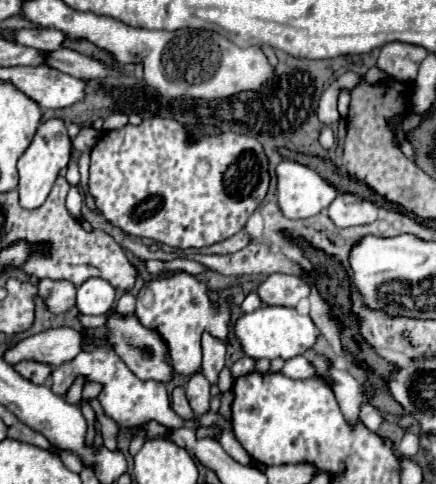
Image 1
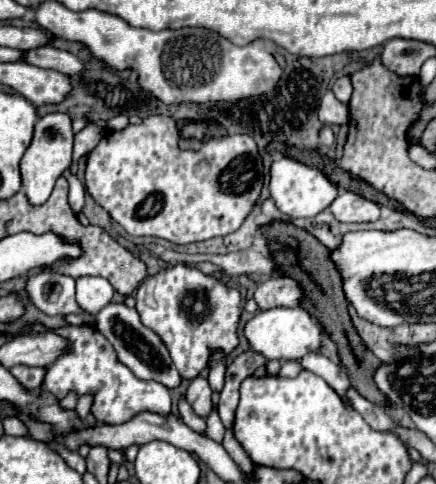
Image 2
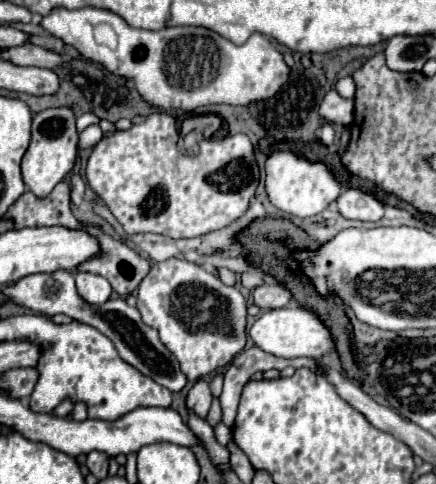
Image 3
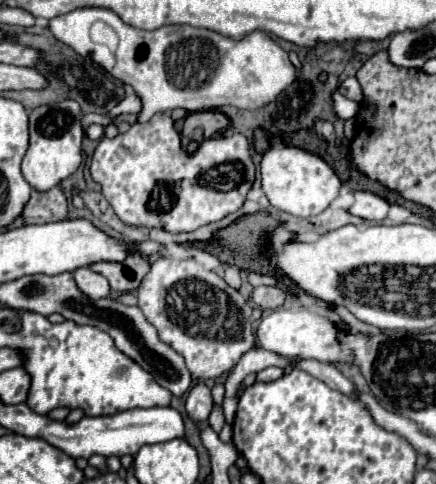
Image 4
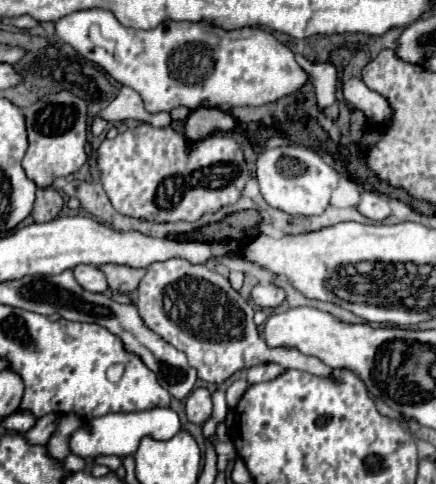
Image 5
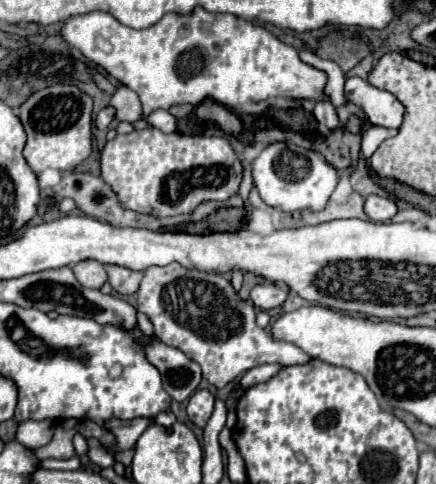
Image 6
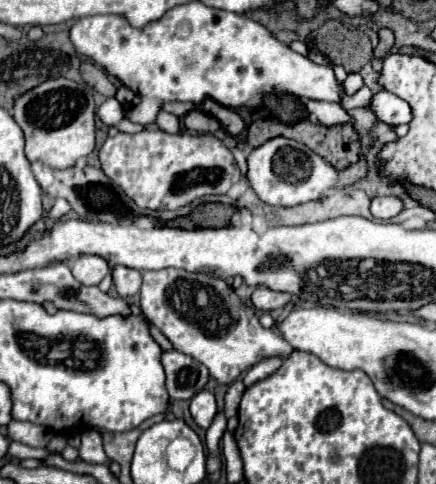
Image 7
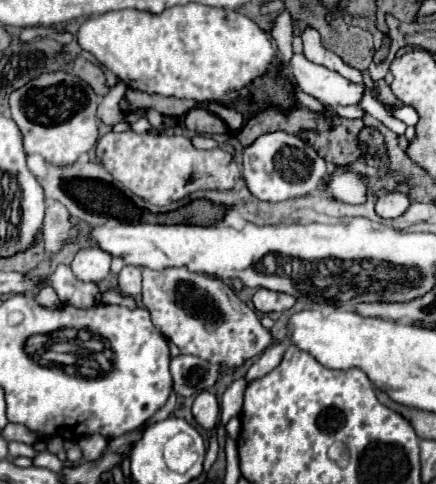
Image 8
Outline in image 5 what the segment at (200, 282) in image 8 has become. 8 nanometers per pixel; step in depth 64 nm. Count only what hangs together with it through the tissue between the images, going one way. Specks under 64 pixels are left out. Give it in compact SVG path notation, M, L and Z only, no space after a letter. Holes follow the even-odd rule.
M176 258L150 264L136 294L136 308L144 324L168 344L184 352L190 366L198 370L198 378L206 382L222 384L240 370L270 362L284 368L306 370L316 376L328 376L332 372L332 368L322 364L318 358L304 356L294 348L270 348L252 320L252 304L230 286L228 278L206 266L194 266Z

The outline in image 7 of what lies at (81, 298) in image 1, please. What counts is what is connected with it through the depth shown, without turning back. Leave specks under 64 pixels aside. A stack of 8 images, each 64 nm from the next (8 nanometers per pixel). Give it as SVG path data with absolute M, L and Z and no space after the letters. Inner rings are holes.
M80 254L72 264L72 274L82 284L100 284L102 278L110 272L110 264L96 254Z

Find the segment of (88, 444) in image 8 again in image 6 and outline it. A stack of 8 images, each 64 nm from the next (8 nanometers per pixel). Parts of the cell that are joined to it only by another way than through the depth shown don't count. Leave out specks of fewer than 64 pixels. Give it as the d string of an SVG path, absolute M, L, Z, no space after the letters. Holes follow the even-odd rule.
M88 438L88 452L86 452L88 460L102 466L102 468L108 468L114 464L114 458L100 446L100 442L96 438Z

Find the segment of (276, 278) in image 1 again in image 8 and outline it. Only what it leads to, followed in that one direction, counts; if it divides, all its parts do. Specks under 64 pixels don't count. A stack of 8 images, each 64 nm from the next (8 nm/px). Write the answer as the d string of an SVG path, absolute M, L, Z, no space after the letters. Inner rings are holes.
M258 288L252 302L254 302L258 312L270 314L270 312L290 310L296 304L296 298L292 298L288 294L282 294L282 292L272 292L272 290L266 290L266 288Z

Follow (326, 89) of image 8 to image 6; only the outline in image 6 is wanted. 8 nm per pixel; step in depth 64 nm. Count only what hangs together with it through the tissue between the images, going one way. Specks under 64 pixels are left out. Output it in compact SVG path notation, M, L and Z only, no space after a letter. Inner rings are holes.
M200 6L190 14L170 12L144 30L128 28L112 14L90 12L66 20L62 36L88 60L134 90L140 96L144 116L172 104L198 106L204 98L212 98L226 108L272 96L330 100L324 92L326 72L302 62L292 46L280 42L264 26L232 14L214 14Z

